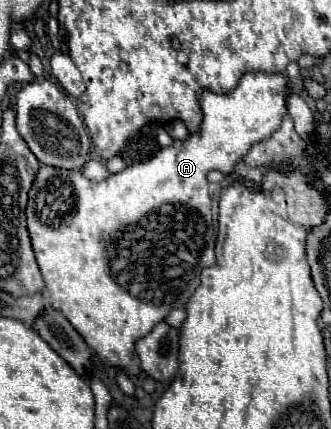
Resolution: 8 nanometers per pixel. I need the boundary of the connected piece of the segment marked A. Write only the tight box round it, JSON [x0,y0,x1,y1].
[27,72,291,374]

